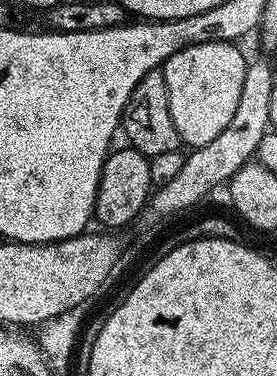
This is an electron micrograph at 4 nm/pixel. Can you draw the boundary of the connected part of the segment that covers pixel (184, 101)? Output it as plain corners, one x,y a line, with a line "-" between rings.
198,43
170,55
170,59
164,62
166,91
170,91
170,115
174,115
174,127
178,127
178,135
185,146
197,149
226,131
226,123
230,123
238,107
238,98
242,96
242,79
246,79
249,64
240,48
236,43

